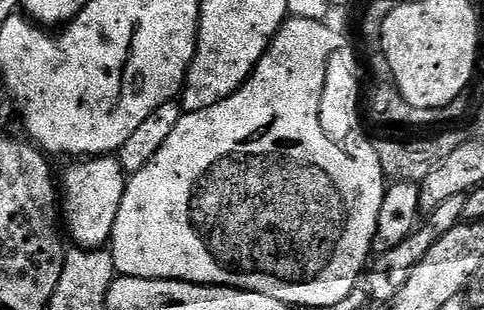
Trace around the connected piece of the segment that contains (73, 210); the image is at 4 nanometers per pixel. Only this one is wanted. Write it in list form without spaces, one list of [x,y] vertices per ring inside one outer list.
[[[114,156],[89,157],[76,160],[61,177],[61,217],[66,232],[81,249],[103,249],[111,240],[113,223],[121,207],[128,178]]]

